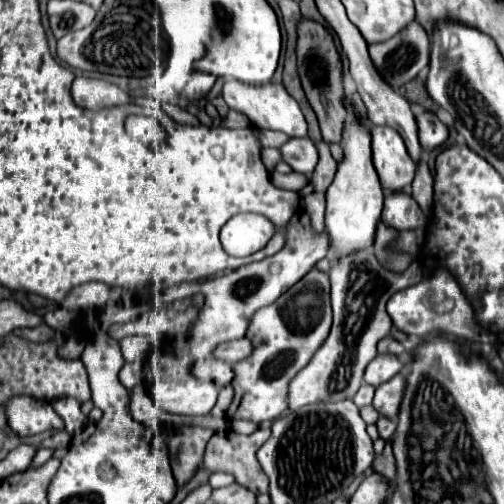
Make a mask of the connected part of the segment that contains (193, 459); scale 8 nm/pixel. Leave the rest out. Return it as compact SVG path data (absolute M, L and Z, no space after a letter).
M183 426L169 440L169 456L177 488L183 488L201 468L205 444L213 436L211 428Z

